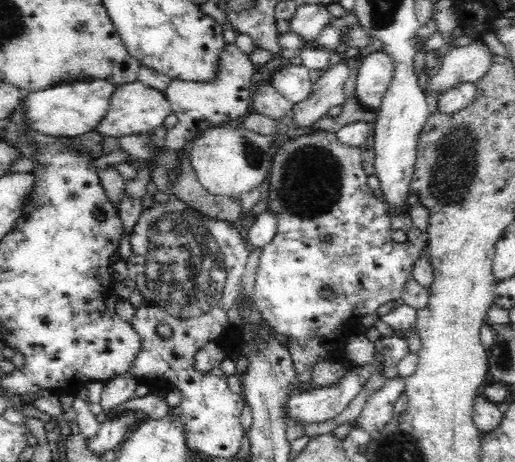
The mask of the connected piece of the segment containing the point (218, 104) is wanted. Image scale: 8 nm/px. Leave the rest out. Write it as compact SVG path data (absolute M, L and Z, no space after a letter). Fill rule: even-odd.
M229 43L219 56L219 68L217 68L215 80L191 82L171 79L164 94L172 112L176 114L178 122L172 128L167 129L164 145L157 151L185 151L193 138L197 134L201 134L205 128L229 122L251 111L254 93L251 76L255 72L249 55L243 53L235 43Z

